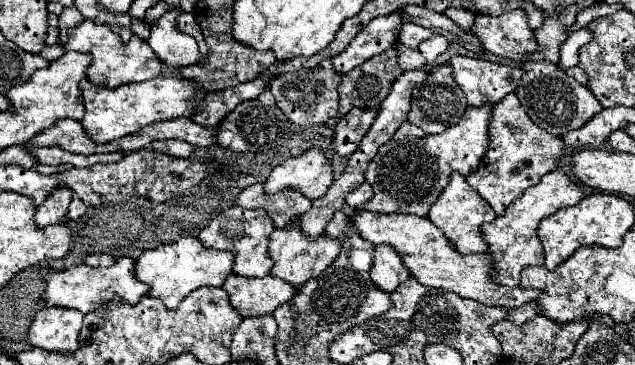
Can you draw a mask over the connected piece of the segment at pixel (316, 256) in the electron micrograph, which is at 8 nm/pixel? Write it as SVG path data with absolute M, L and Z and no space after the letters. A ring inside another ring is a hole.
M291 222L283 230L273 230L271 240L269 240L269 256L273 258L273 268L269 274L299 288L307 280L317 278L337 258L337 254L341 252L341 244L337 244L337 242L339 240L329 240L327 236L319 236L315 240L309 240L305 234L299 232L297 222Z

